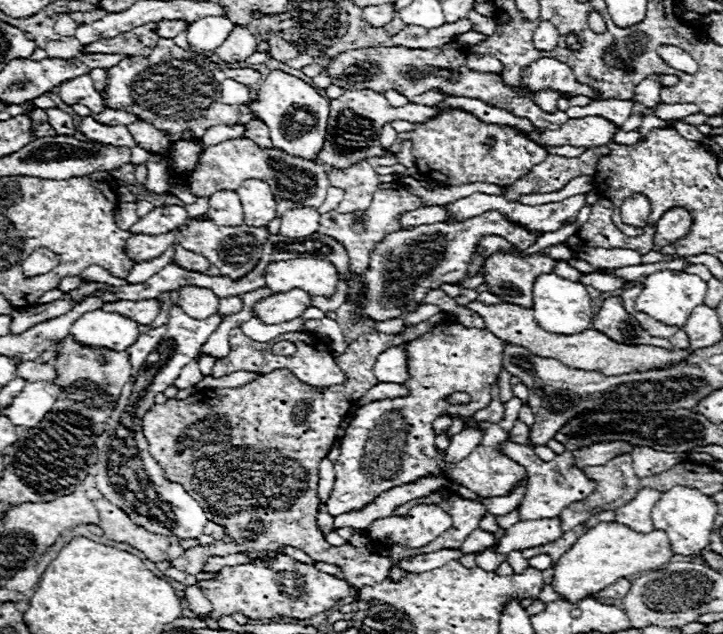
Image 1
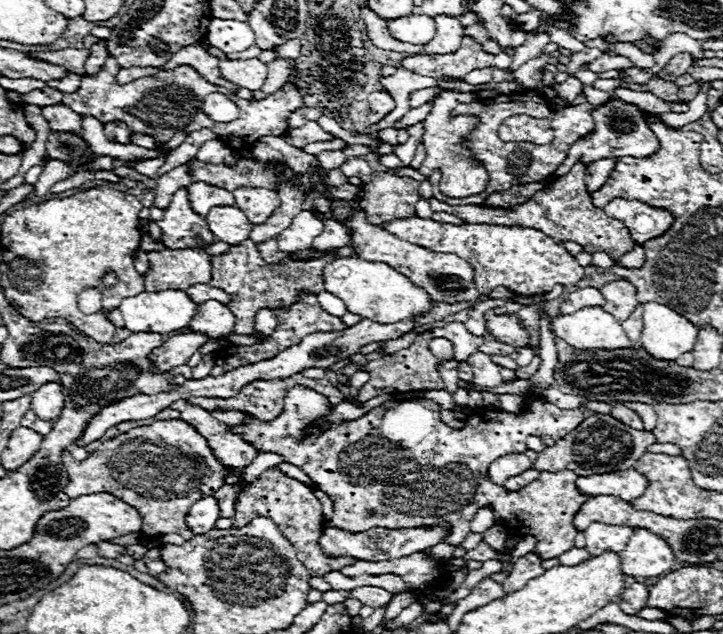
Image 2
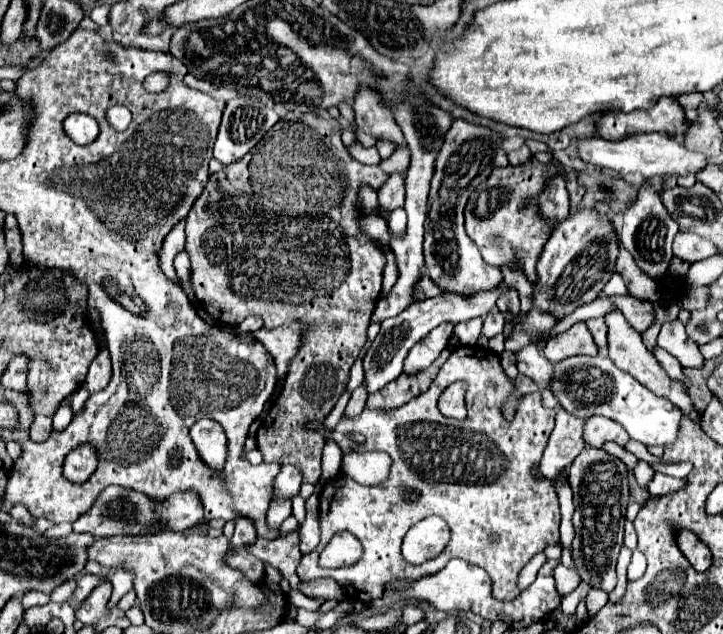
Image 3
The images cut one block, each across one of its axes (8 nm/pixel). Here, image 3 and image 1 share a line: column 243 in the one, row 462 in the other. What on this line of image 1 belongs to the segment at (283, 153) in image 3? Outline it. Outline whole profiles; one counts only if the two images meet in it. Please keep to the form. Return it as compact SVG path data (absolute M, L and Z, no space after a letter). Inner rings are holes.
M444 312L438 313L415 326L415 330L410 328L406 336L380 332L362 334L346 348L344 354L336 356L336 364L346 374L346 380L330 388L310 388L308 384L302 384L292 372L280 368L270 374L260 374L256 380L238 388L206 388L198 390L186 400L172 398L164 404L154 404L142 422L154 460L164 466L170 480L180 482L186 492L190 492L190 496L202 504L208 520L224 526L226 530L224 540L185 550L180 558L172 560L172 566L188 574L198 574L202 572L204 560L208 556L228 556L240 550L260 552L278 550L280 546L294 546L318 562L338 564L348 576L350 586L359 589L366 584L373 586L374 583L380 583L387 575L388 580L400 582L404 576L408 576L408 572L400 568L398 560L404 560L406 556L418 556L442 548L460 548L470 532L478 528L486 508L462 496L452 496L446 490L424 498L424 504L436 504L450 514L452 526L444 532L444 536L438 536L428 546L418 550L392 546L388 554L390 558L380 557L366 547L352 544L330 546L316 524L320 506L316 492L320 480L320 462L334 446L338 426L348 410L372 386L378 384L378 378L374 376L378 354L390 346L414 340L430 328L447 321L454 323L456 317L449 317ZM224 446L230 448L230 452L224 452ZM234 448L254 448L258 452L234 452ZM278 452L282 456L278 456ZM296 462L302 464L302 468L296 468ZM366 561L367 571L360 566L360 563Z

